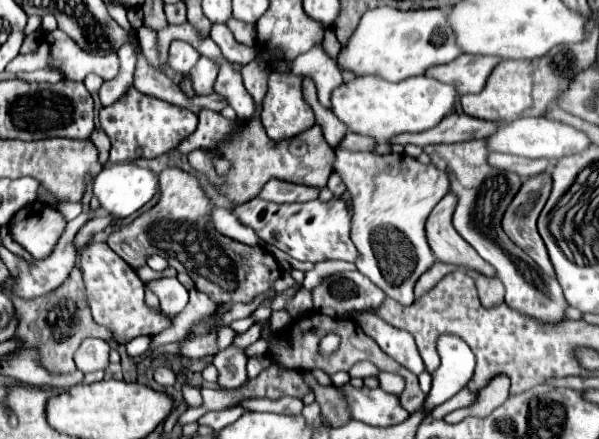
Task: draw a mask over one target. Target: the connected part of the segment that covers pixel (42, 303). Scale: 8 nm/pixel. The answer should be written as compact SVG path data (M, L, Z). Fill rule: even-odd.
M72 270L68 280L60 288L56 288L52 294L18 302L16 310L20 310L20 330L16 330L16 336L24 340L18 350L38 348L38 352L42 356L42 364L50 372L56 372L56 374L76 370L74 368L74 352L78 350L78 346L84 338L94 336L94 338L102 338L106 342L114 340L112 332L106 326L98 326L88 310L80 270Z

